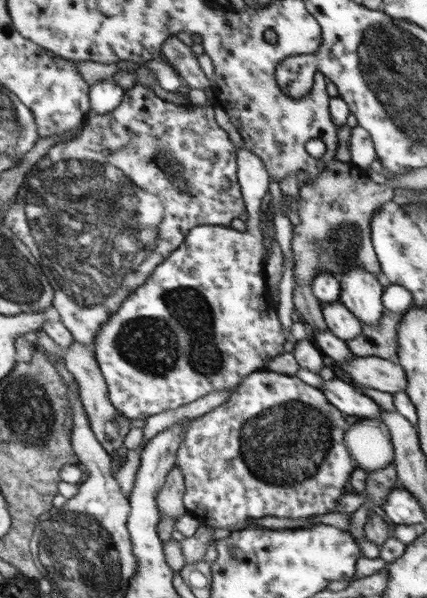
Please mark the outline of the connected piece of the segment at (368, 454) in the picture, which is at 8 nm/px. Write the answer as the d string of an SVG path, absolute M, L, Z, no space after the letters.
M361 418L347 433L347 442L352 457L357 461L357 468L362 468L366 473L381 470L394 463L394 446L390 436L390 430L380 418Z

